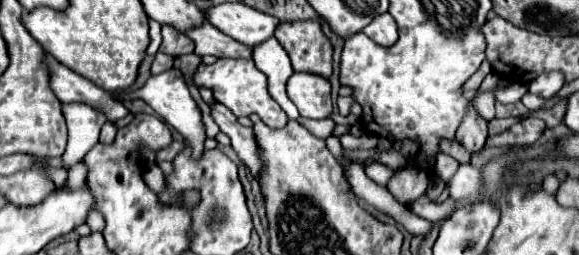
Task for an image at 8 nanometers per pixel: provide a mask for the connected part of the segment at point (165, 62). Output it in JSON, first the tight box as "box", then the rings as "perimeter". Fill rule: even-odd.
{"box":[151,52,173,72],"perimeter":[[[157,52],[153,66],[151,66],[151,72],[165,72],[165,70],[171,70],[171,68],[173,68],[173,56]]]}

